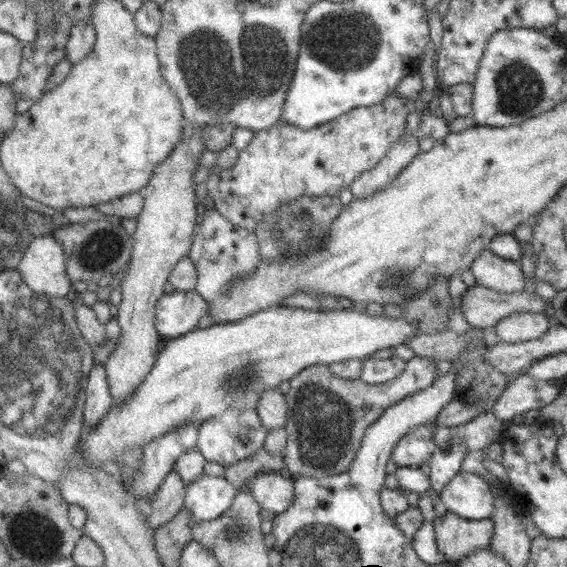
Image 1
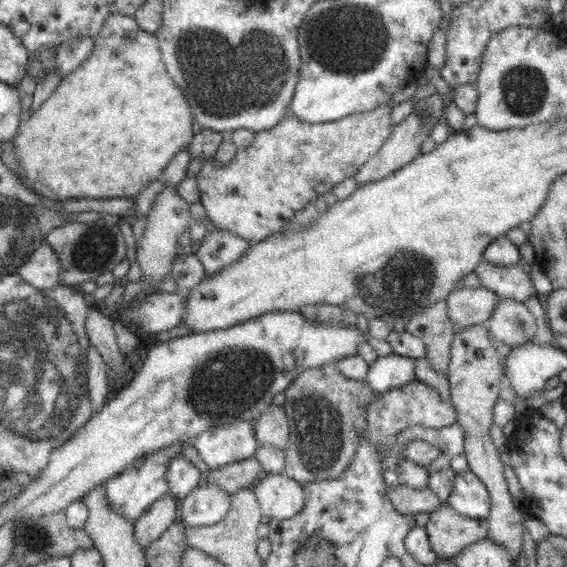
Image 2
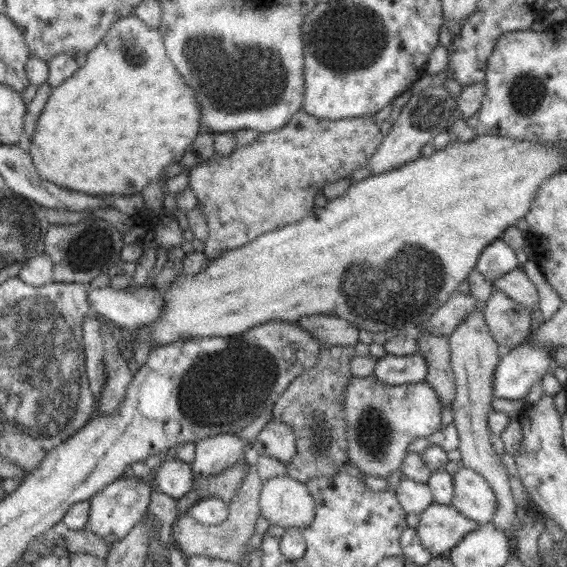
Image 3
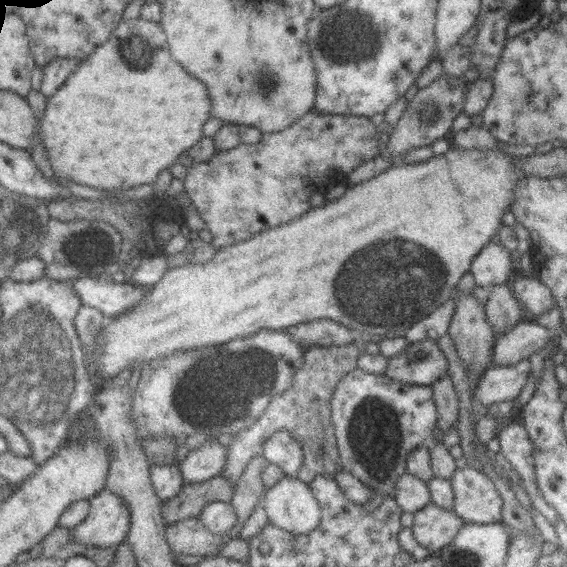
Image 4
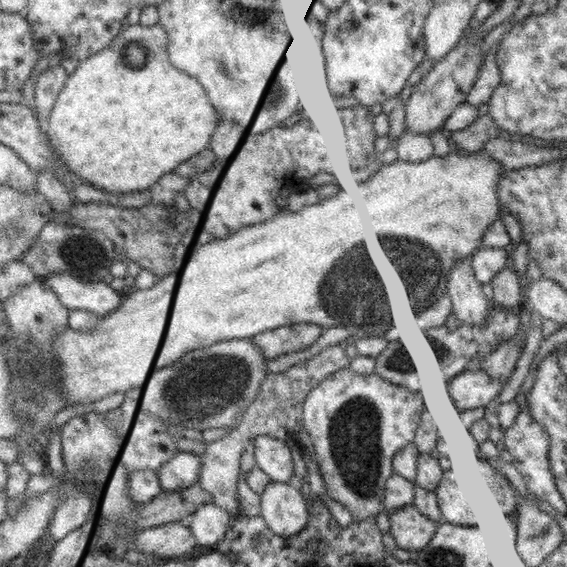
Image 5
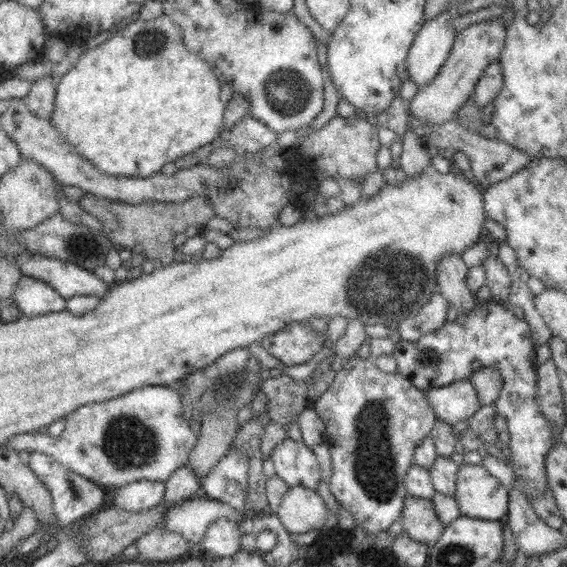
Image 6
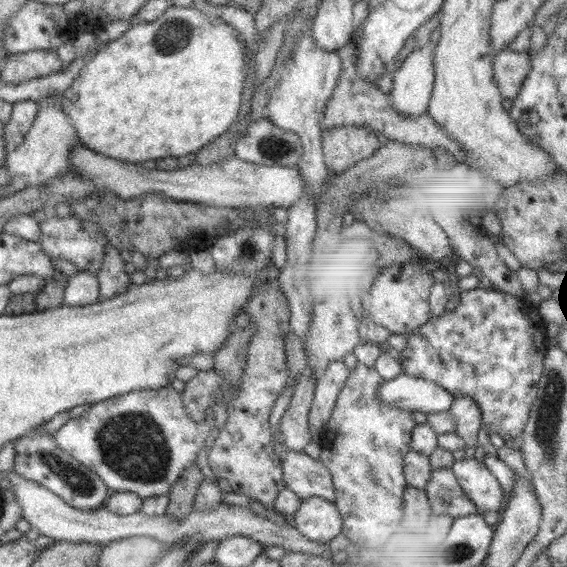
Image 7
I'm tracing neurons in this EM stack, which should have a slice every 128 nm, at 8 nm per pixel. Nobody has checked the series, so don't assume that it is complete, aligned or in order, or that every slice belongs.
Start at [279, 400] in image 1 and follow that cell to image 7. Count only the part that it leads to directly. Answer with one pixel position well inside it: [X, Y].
[305, 476]

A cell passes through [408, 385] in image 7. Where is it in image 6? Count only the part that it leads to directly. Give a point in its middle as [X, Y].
[455, 403]

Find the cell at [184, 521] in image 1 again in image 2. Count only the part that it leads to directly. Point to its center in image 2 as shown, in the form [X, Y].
[165, 557]

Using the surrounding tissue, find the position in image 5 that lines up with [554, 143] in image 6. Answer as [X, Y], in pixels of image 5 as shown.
[559, 135]

